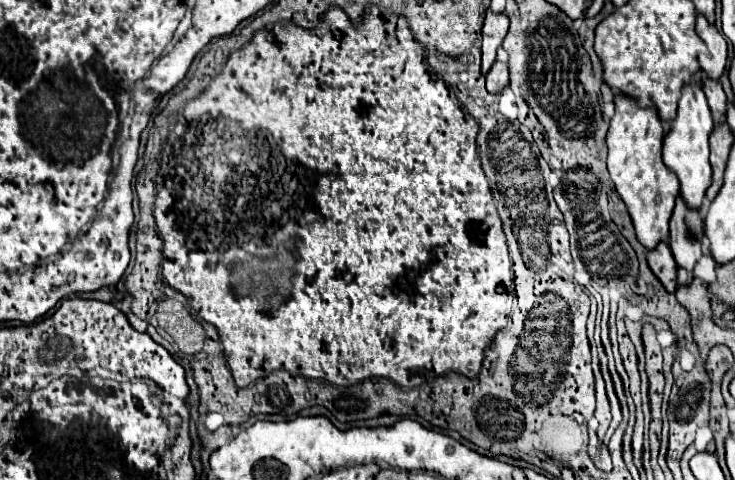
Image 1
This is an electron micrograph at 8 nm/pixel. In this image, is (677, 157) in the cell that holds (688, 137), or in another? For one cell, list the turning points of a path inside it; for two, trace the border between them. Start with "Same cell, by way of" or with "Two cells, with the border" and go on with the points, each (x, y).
Same cell, by way of (673, 147)

